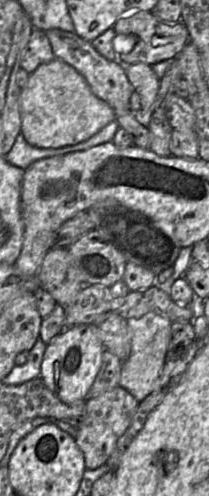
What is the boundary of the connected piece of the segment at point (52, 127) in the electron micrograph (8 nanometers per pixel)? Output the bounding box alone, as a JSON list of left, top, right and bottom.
[19,58,115,148]

